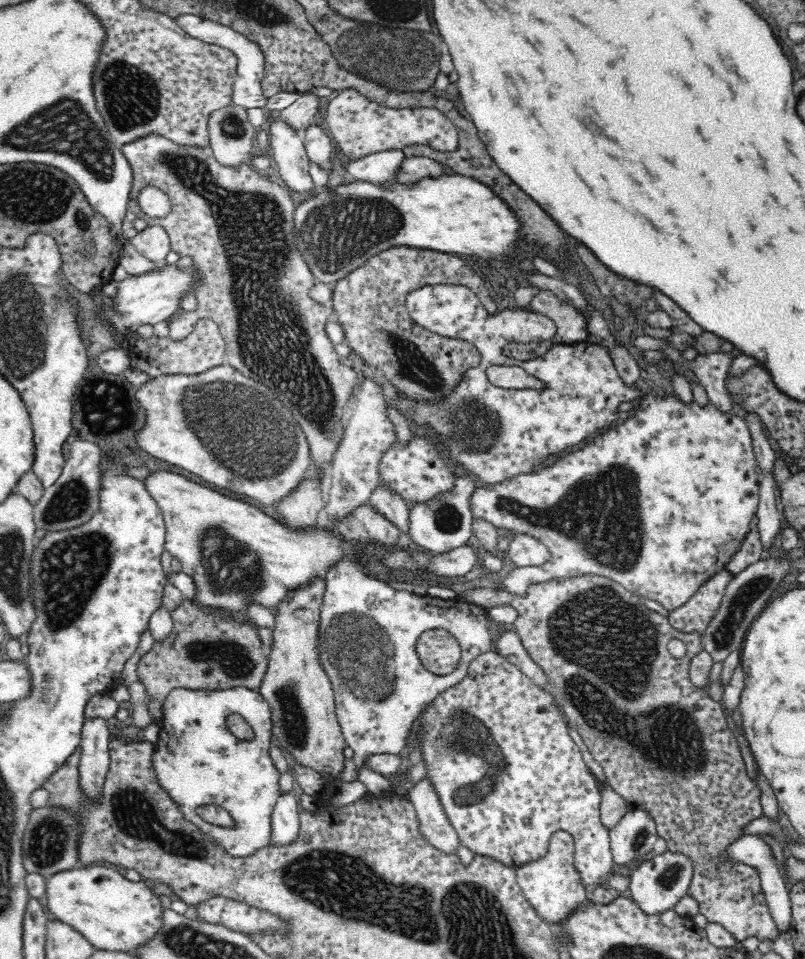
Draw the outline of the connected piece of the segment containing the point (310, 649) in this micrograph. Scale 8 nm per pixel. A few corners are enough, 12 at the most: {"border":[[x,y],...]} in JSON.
{"border":[[325,581],[278,608],[258,691],[273,742],[328,782],[347,745],[318,662]]}

